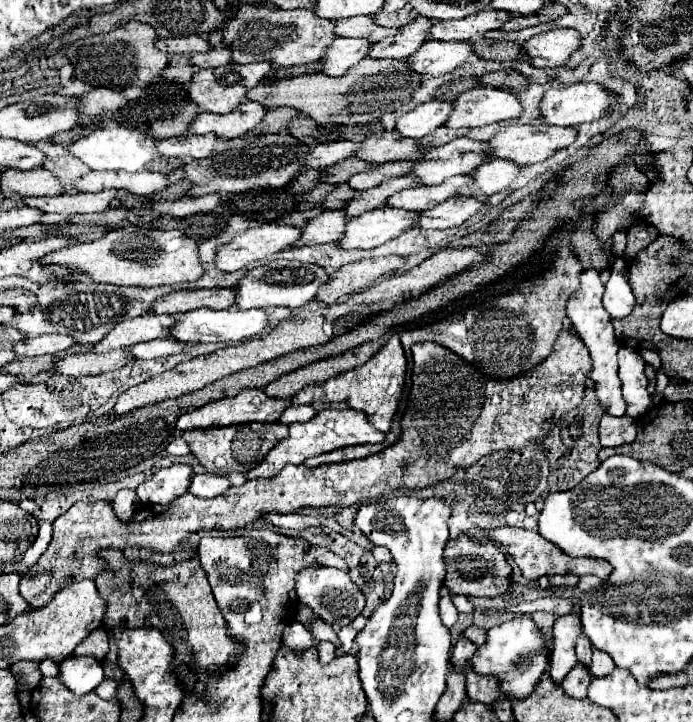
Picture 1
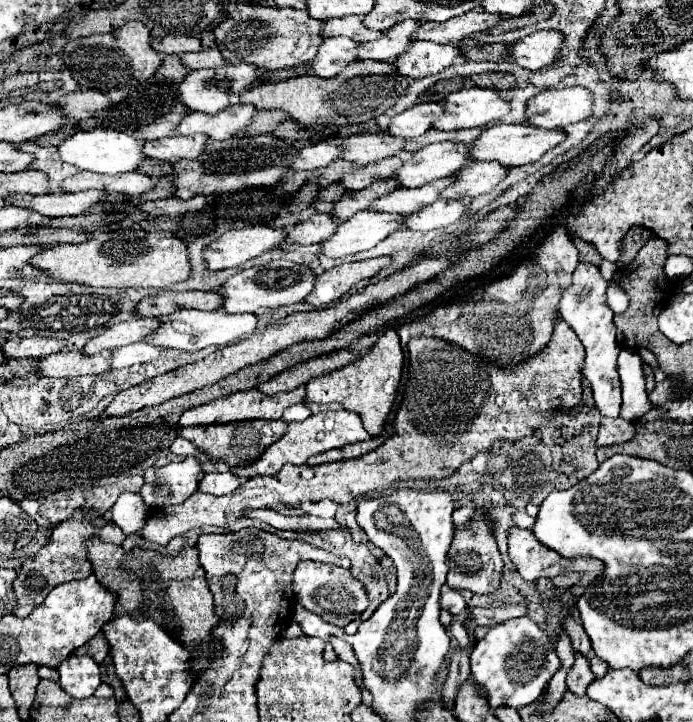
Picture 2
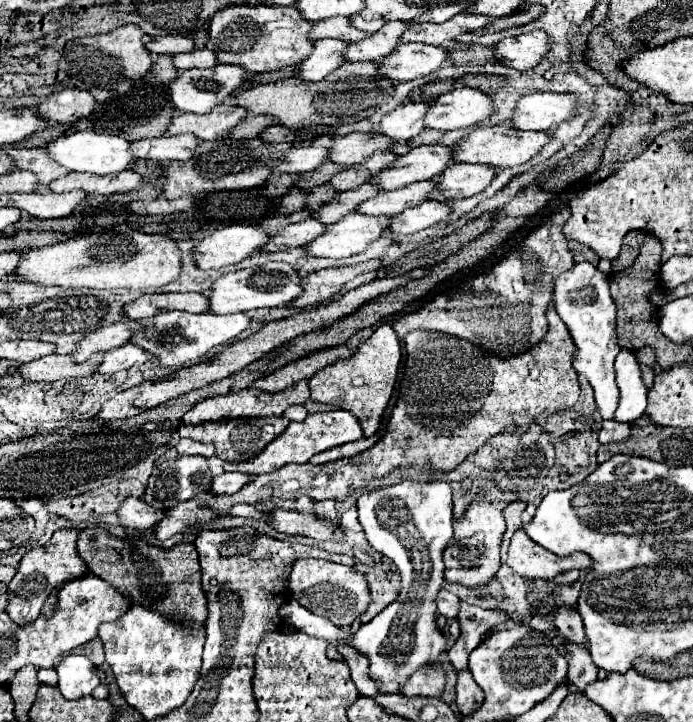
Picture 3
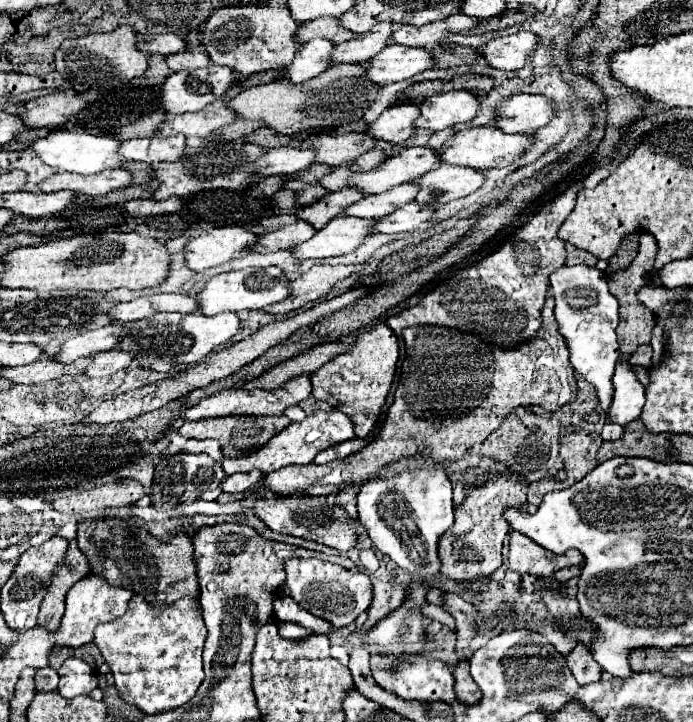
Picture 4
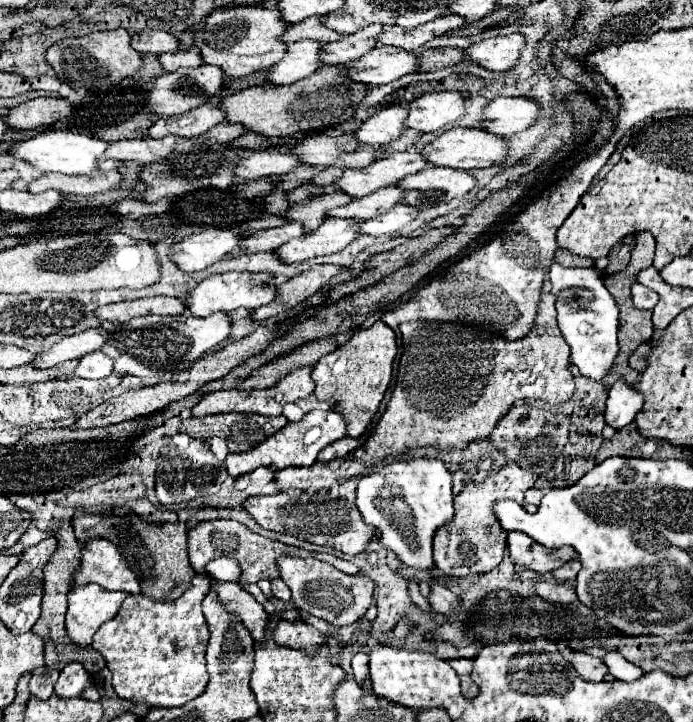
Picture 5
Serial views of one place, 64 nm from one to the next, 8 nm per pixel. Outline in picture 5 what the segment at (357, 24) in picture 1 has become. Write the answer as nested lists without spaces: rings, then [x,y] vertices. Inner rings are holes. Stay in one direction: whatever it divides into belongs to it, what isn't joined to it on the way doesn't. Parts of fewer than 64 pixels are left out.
[[[312,16],[308,20],[302,20],[302,22],[294,24],[294,26],[290,26],[284,40],[286,42],[296,42],[296,40],[336,42],[336,40],[340,40],[340,36],[342,36],[340,32],[334,32],[332,28],[326,28],[326,24],[318,16]]]

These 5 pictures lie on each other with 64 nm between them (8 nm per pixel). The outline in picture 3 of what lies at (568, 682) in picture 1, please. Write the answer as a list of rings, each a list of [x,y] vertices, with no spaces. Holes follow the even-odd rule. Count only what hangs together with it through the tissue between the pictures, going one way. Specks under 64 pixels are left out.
[[[570,644],[568,646],[568,684],[578,688],[578,692],[582,692],[596,678],[598,678],[598,668],[590,658],[588,648]]]

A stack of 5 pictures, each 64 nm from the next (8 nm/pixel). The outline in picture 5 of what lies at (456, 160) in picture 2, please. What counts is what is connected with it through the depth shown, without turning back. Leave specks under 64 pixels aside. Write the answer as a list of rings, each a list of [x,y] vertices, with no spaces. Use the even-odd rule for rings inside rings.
[[[418,150],[394,152],[390,156],[378,158],[368,168],[344,170],[342,178],[336,182],[336,188],[354,198],[362,198],[380,188],[398,184],[404,176],[416,174],[422,168],[426,168],[426,160]]]

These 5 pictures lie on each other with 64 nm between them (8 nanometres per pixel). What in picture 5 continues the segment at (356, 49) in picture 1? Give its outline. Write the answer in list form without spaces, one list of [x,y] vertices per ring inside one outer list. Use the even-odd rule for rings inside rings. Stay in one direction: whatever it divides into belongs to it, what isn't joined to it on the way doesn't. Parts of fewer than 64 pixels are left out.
[[[302,40],[302,42],[290,42],[288,54],[282,62],[272,66],[268,70],[268,80],[274,84],[292,84],[296,80],[308,78],[314,70],[322,66],[320,60],[320,46],[322,42],[316,40]]]

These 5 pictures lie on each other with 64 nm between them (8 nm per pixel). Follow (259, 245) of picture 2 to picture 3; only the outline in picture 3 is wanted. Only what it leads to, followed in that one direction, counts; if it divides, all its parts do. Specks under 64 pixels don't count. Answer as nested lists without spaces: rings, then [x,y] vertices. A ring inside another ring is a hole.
[[[226,226],[200,240],[200,244],[194,248],[194,260],[202,270],[234,266],[240,260],[252,256],[256,250],[262,250],[268,240],[270,234],[258,226]]]

